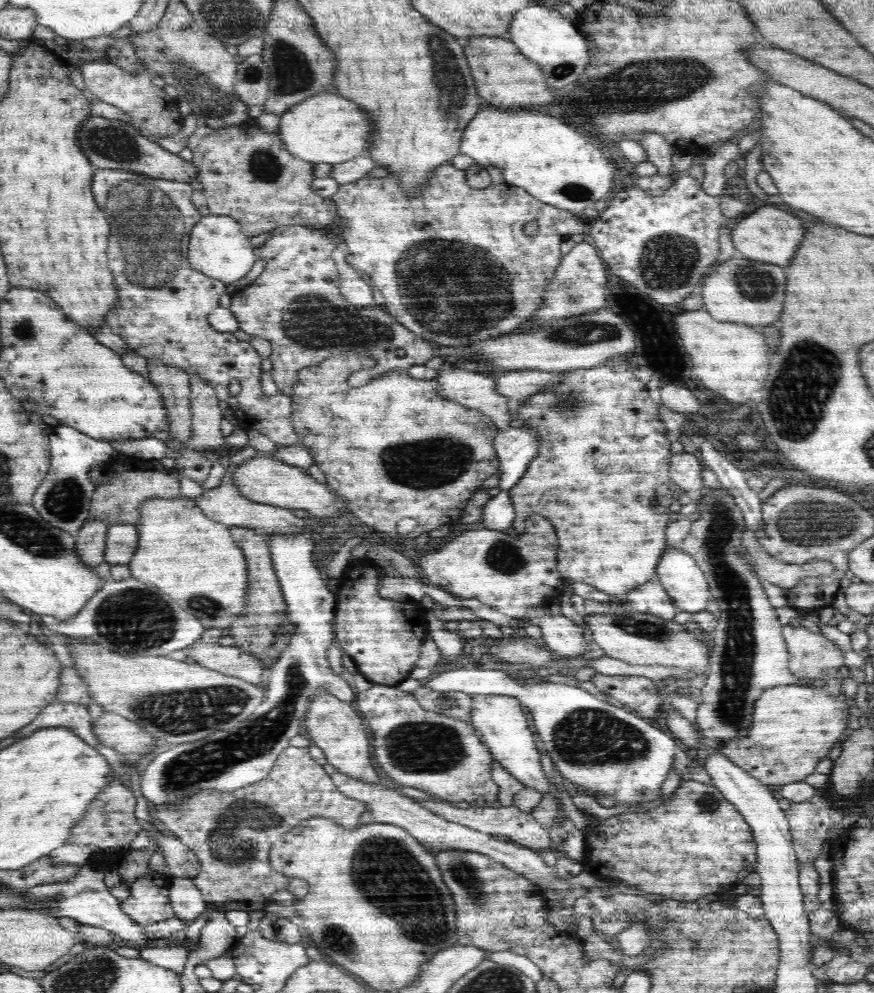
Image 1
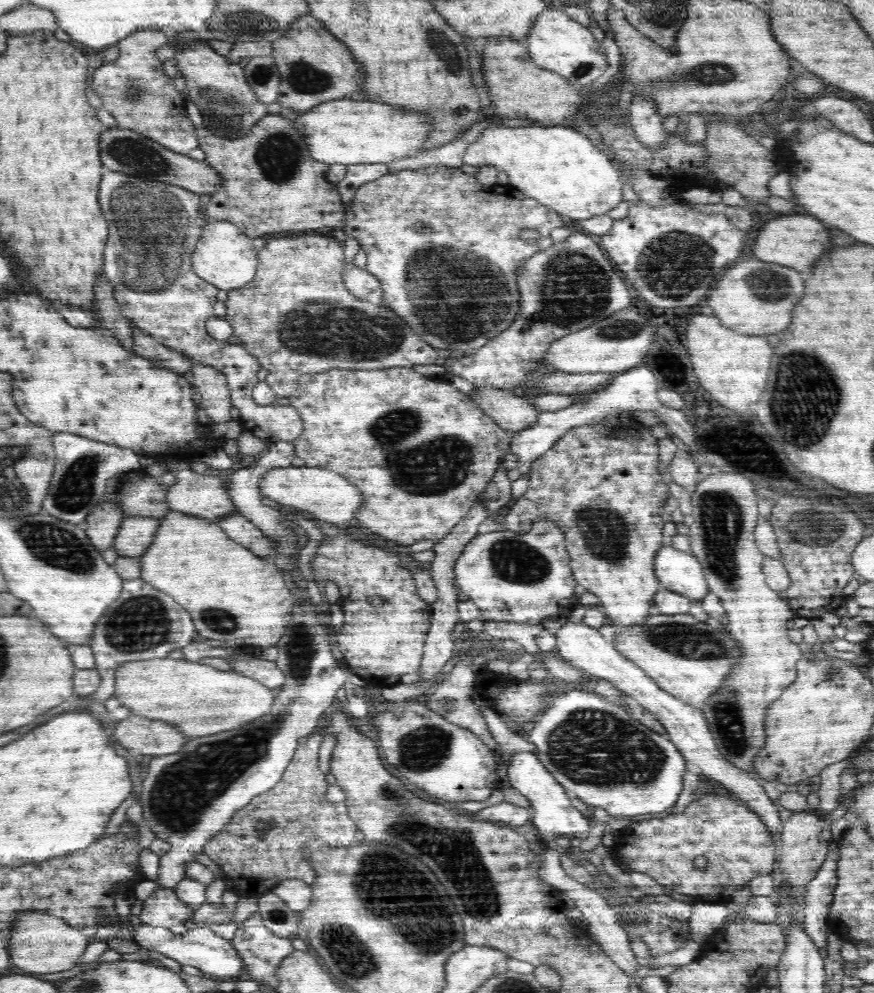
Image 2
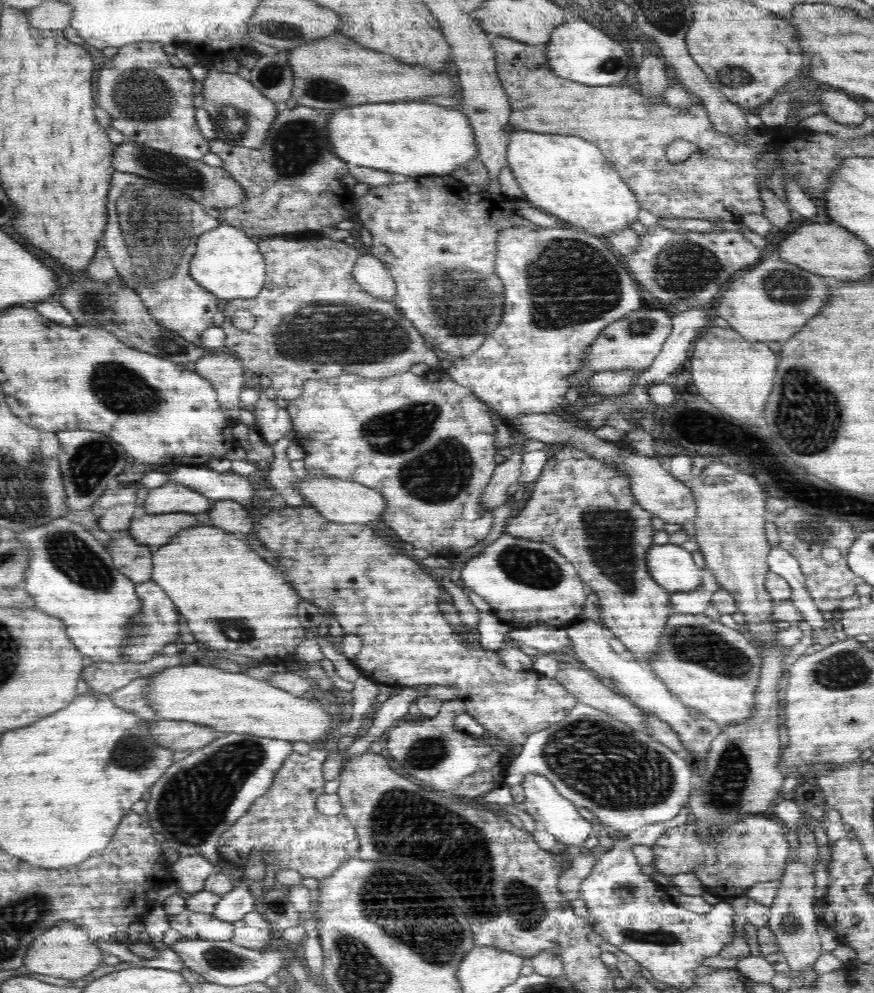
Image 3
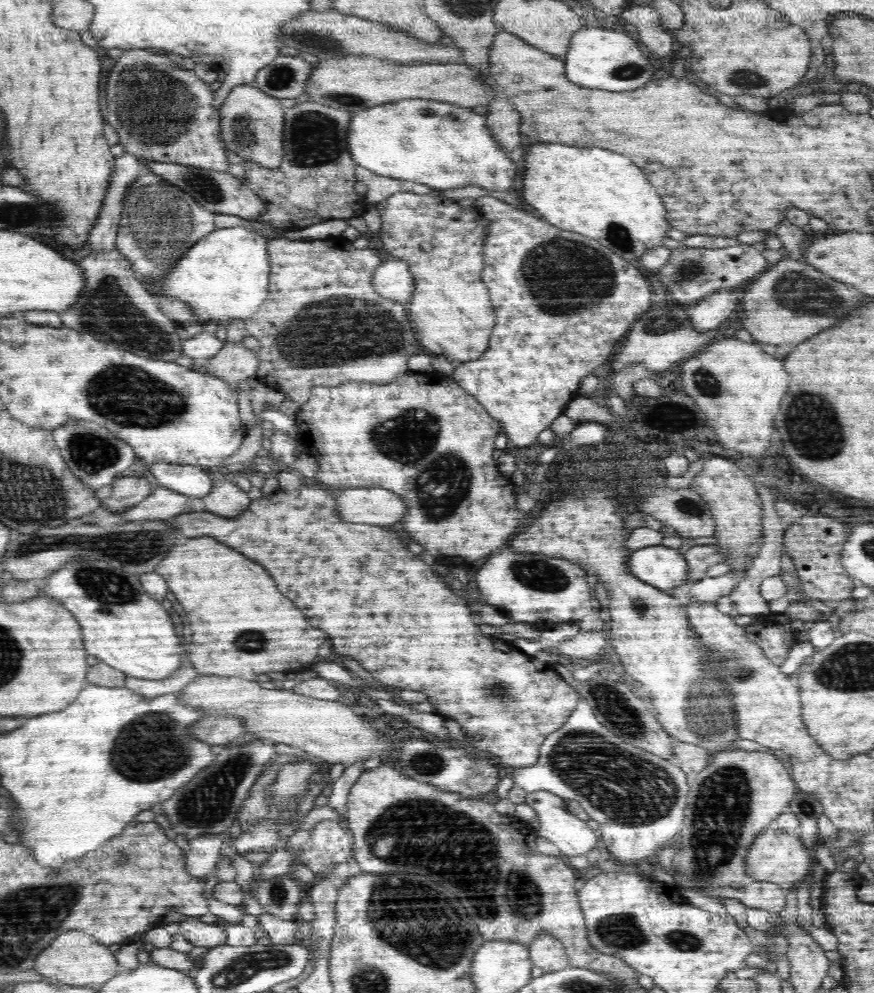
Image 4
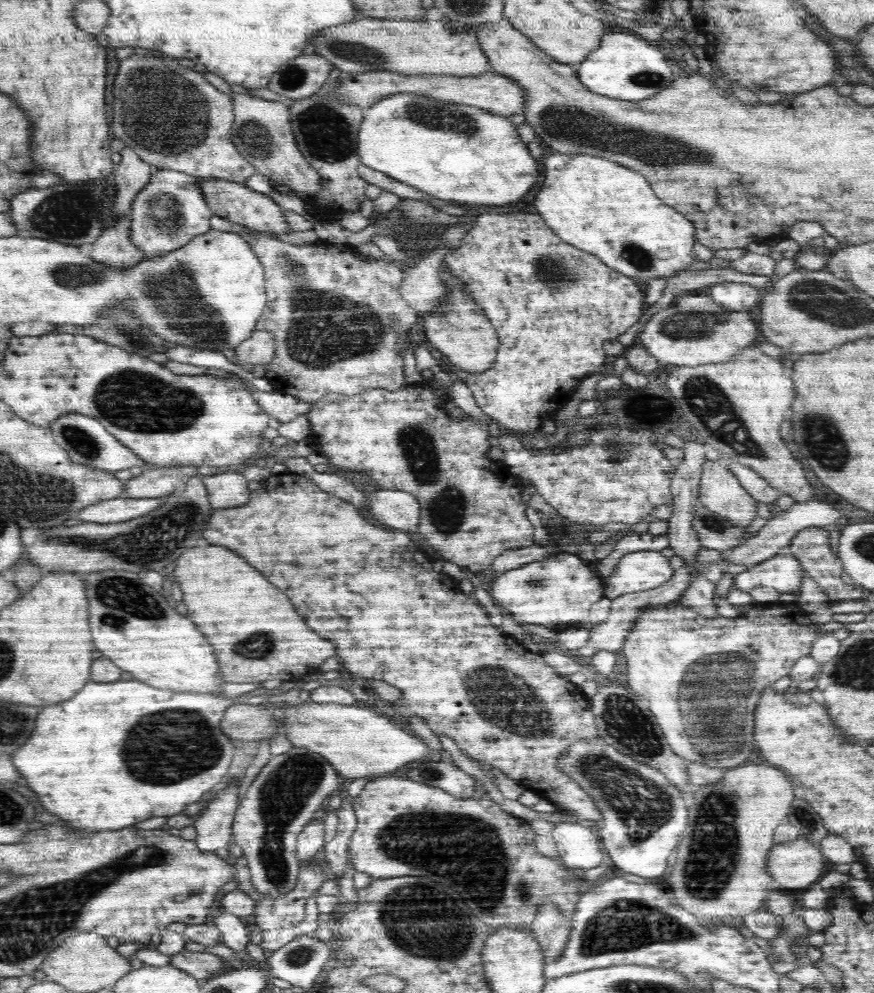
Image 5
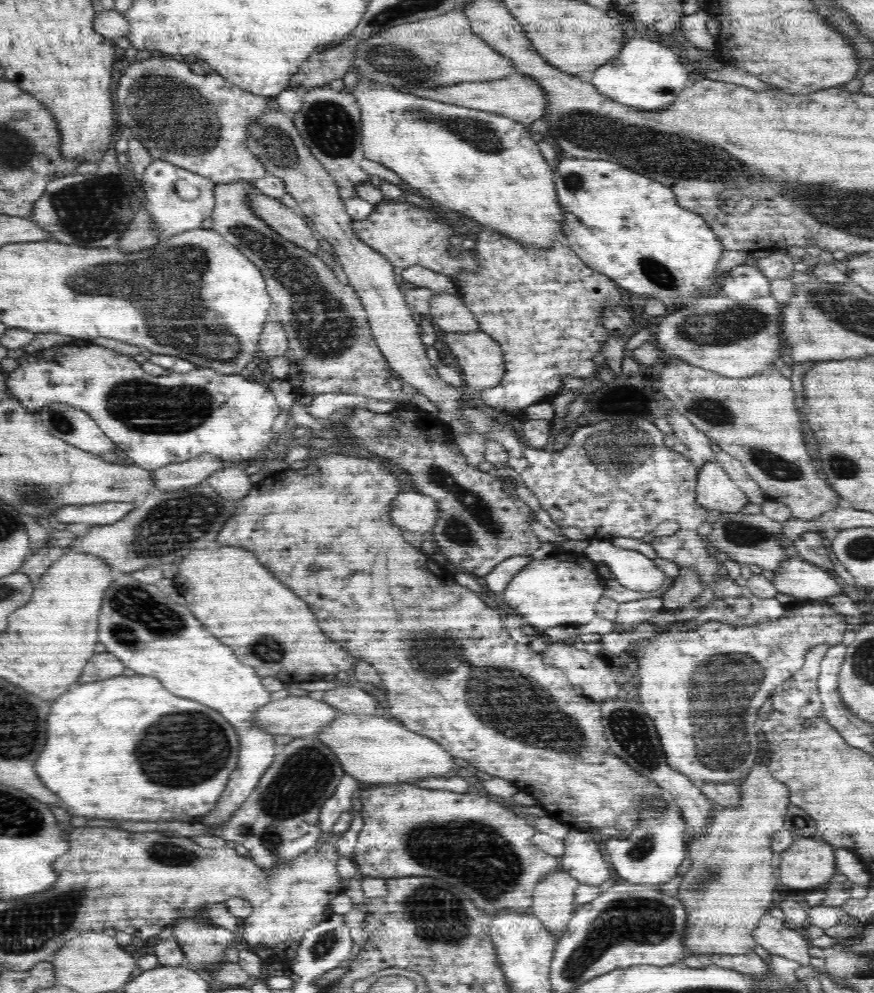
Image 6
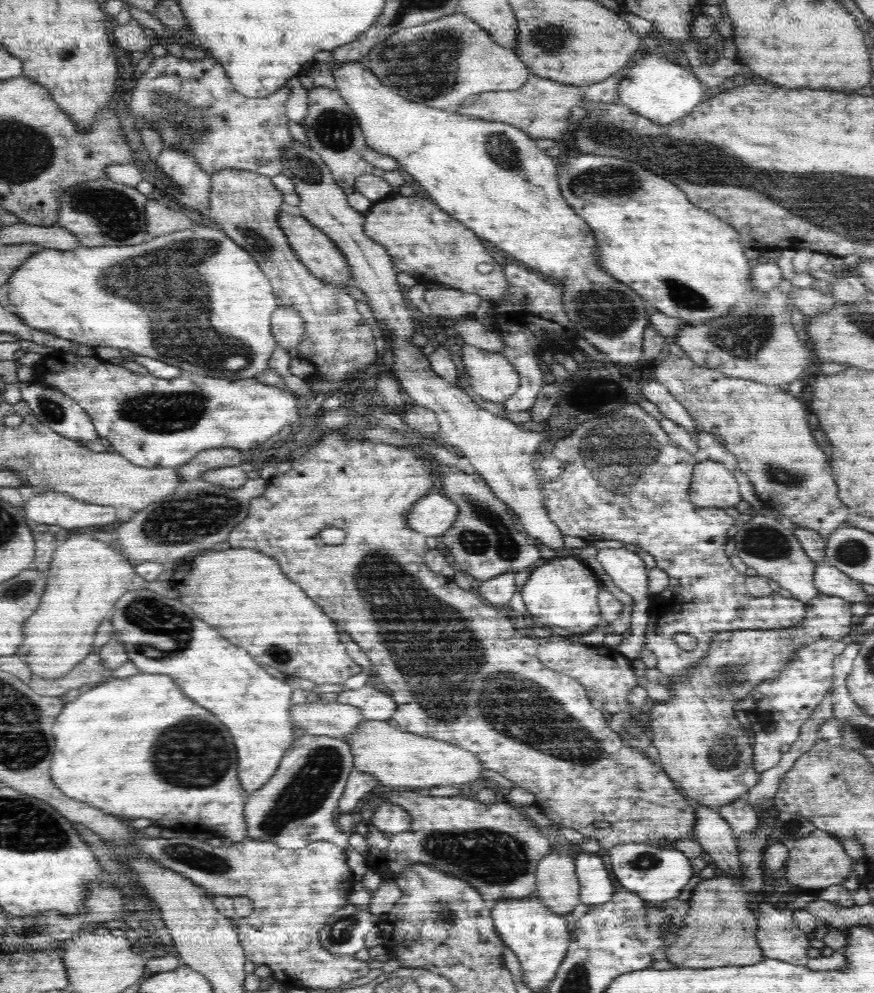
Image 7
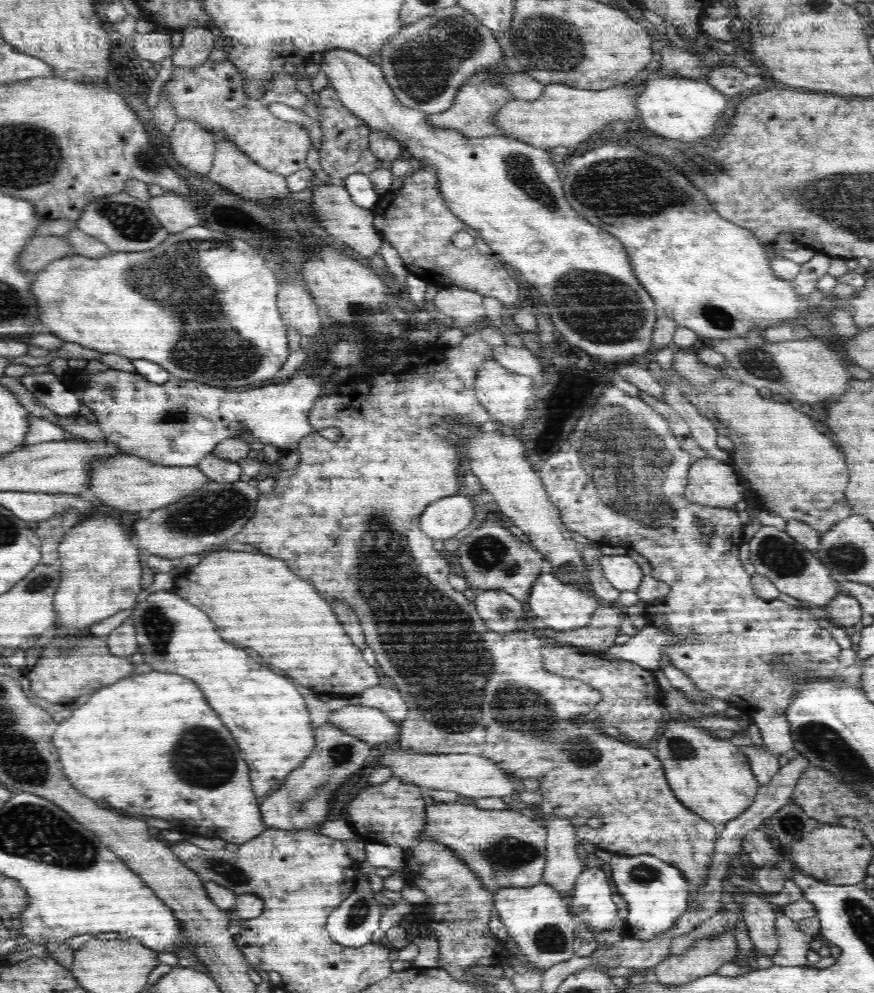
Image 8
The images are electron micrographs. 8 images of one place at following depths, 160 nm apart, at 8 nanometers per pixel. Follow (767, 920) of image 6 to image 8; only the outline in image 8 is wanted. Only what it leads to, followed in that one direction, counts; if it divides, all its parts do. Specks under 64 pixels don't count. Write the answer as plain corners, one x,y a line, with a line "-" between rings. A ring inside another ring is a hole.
781,912
777,913
776,933
778,952
772,958
776,966
810,966
806,954
810,950
812,935
799,929
799,924

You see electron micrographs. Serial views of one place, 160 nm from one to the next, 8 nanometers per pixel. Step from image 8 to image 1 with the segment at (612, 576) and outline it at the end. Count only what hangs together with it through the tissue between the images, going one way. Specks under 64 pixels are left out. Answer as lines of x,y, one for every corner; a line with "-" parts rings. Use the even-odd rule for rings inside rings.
667,549
655,573
679,611
696,614
706,610
710,602
709,583
692,556
681,549

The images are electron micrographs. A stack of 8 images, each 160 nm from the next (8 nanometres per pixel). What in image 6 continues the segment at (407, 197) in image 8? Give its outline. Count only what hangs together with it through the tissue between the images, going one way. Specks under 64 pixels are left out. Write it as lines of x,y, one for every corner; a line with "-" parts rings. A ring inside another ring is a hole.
388,201
378,203
374,207
374,212
363,218
352,222
354,233
362,239
369,247
374,247
382,256
386,257
393,266
408,268
408,266
423,266
438,274
456,278
460,272
476,272
480,261
476,253
472,253
469,244
465,244
463,253
458,257
450,255
450,238
454,236
454,231
450,226
442,223
430,208
422,209
412,203
399,203

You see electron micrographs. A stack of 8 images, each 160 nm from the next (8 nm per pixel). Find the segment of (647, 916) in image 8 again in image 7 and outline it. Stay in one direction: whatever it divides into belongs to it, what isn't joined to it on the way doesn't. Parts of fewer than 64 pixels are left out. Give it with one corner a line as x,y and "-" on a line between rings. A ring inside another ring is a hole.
645,841
638,844
620,844
610,850
610,862
612,862
612,872
618,878
622,887
630,892
636,893
644,902
651,906
665,906
665,902
671,898
678,898
684,886
690,882
693,876
691,860
677,849
660,850
660,846
648,845

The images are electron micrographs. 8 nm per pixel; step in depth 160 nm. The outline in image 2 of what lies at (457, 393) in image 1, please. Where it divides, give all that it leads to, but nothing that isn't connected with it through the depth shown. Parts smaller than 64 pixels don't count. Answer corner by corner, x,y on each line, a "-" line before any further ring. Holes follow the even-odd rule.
476,386
475,389
476,394
470,396
470,399
502,429
510,430
514,434
536,424
539,412
532,407
532,400
524,395
498,390
493,386

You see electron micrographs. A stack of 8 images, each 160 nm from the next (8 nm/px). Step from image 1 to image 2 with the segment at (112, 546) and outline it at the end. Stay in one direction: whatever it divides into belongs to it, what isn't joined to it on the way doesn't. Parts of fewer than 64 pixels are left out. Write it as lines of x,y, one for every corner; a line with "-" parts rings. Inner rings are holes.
125,517
119,526
114,549
120,558
141,558
155,540
161,519

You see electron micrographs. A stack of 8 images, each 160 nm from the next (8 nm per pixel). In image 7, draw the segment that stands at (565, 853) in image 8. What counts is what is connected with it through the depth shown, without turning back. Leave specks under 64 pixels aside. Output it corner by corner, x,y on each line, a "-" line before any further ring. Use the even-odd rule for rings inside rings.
556,844
538,863
534,894
548,909
566,917
581,903
574,858
557,850

